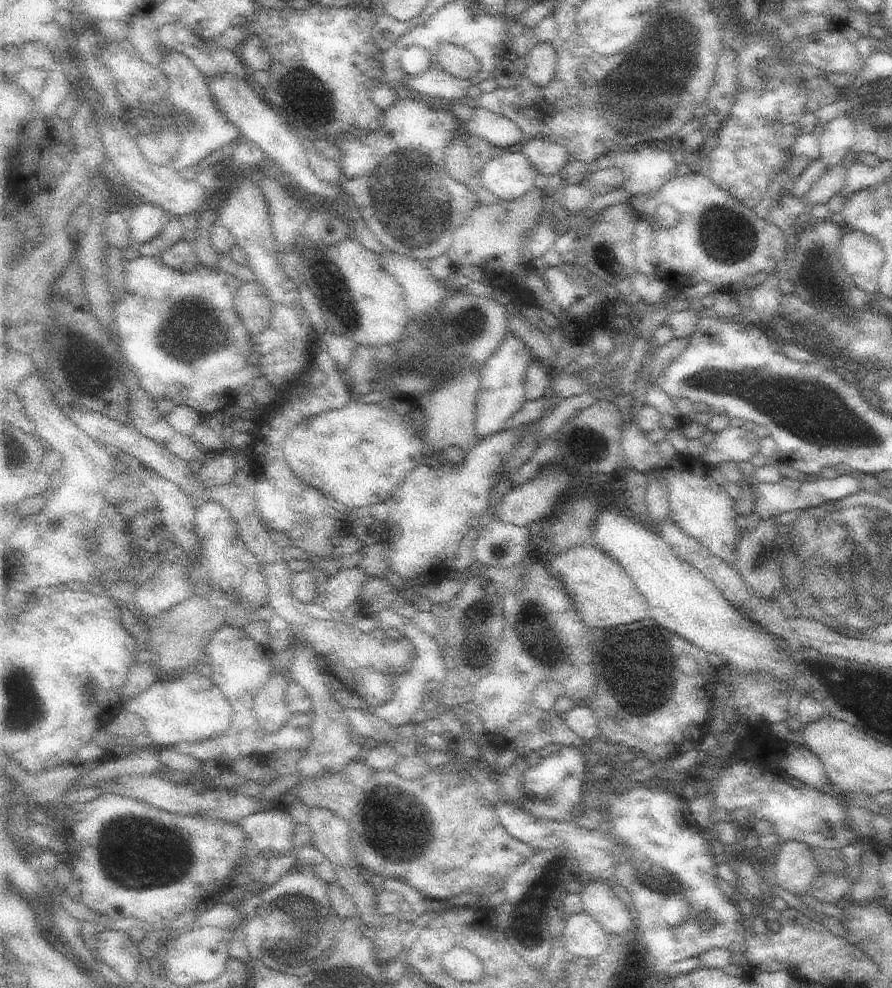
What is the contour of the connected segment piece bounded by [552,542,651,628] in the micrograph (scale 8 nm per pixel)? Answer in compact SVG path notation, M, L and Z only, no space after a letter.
M578 544L568 552L557 556L553 561L554 568L564 578L566 588L574 594L572 597L578 610L582 612L588 628L608 628L628 625L633 622L651 618L648 600L638 592L628 572L608 556L602 548L589 544Z

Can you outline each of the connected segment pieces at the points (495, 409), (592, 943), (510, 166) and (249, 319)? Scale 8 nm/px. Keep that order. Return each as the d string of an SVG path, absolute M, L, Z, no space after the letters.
M510 332L494 356L484 364L481 370L478 400L476 400L475 420L476 432L481 439L505 430L504 426L522 410L522 405L527 401L525 378L533 361L534 356L525 340Z
M582 911L582 914L568 917L564 928L564 942L574 956L594 958L608 948L608 932L602 924Z
M510 150L494 157L481 170L482 184L502 200L518 200L534 188L534 179L539 174L536 167L522 151Z
M246 281L242 284L234 298L234 306L252 336L268 328L272 316L272 300L260 281Z

